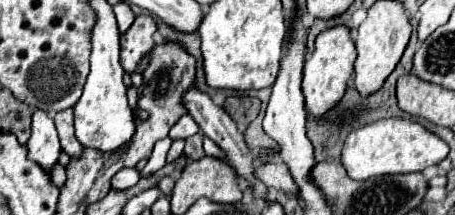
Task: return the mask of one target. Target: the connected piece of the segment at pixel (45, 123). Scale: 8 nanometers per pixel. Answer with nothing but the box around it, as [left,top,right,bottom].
[27,109,61,171]

